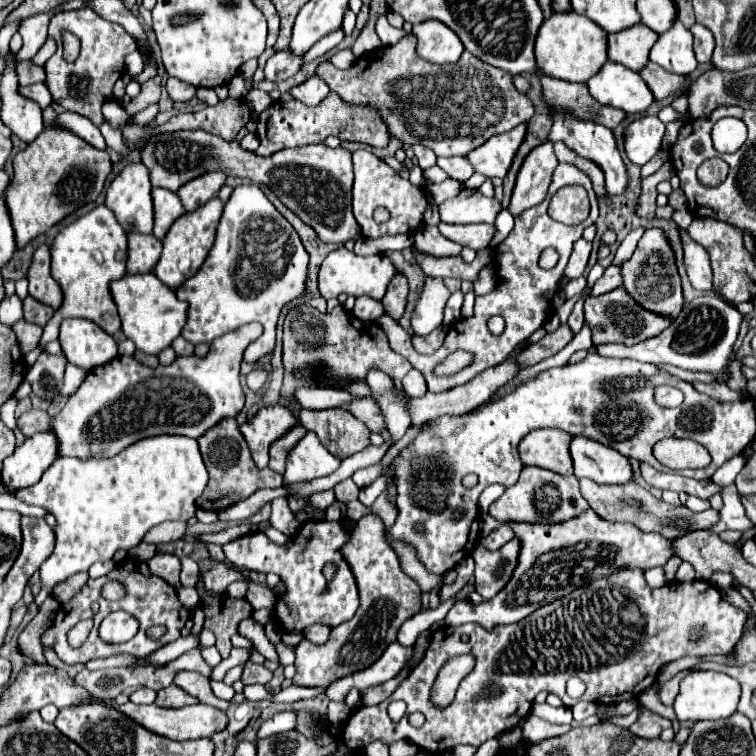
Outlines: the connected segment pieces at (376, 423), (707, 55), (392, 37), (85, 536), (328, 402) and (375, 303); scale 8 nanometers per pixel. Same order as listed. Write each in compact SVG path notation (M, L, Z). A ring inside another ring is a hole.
M361 398L361 400L355 400L347 406L343 406L347 410L351 410L355 416L359 416L359 420L363 420L371 432L383 432L387 430L387 422L385 422L385 416L381 412L381 408L371 400L371 398Z
M695 24L691 28L691 32L695 36L695 56L697 56L699 64L711 64L711 56L713 56L713 48L715 48L713 34L701 24Z
M379 16L379 20L377 20L377 34L379 34L383 46L393 46L405 32L399 30L399 28L393 28L393 26L387 22L385 16Z
M155 436L155 438L143 438L131 446L127 446L123 452L119 452L115 458L57 458L53 466L41 476L41 480L29 488L17 490L15 496L25 504L35 504L45 508L57 518L55 530L55 550L49 556L47 562L41 564L41 592L35 596L35 602L41 604L45 598L51 596L53 586L59 582L65 582L77 572L87 572L91 564L113 560L115 552L119 550L131 550L139 542L143 542L143 536L157 524L167 520L181 520L189 522L195 512L197 504L195 500L201 496L203 488L207 484L207 468L203 464L199 446L195 438L187 436Z
M297 388L295 396L302 408L322 410L340 407L344 403L357 399L346 391L337 391L331 388Z
M359 296L357 302L355 302L355 308L353 308L353 314L363 320L363 322L373 322L377 320L379 316L385 314L385 308L381 304L381 300L375 300L371 296Z

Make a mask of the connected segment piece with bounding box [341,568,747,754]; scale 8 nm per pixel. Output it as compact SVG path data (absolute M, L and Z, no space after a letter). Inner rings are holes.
M627 568L627 570L619 570L619 572L611 574L609 578L595 580L595 582L591 582L591 584L587 584L587 586L583 586L583 588L577 588L575 592L571 592L571 594L567 594L567 596L555 600L553 604L547 604L547 606L535 610L531 616L519 620L519 624L497 626L497 628L493 628L493 630L481 628L479 624L473 624L473 622L471 622L471 624L463 624L463 626L443 626L443 628L439 628L437 632L433 632L431 642L429 642L429 646L427 646L427 650L425 650L423 660L409 672L409 676L397 686L397 690L395 690L387 700L383 700L383 702L377 704L377 706L361 706L361 708L357 708L357 710L353 710L353 712L349 714L349 718L341 724L341 742L345 744L345 748L347 748L349 752L359 752L359 750L363 752L363 748L369 746L369 744L375 742L375 740L379 740L379 742L383 742L383 744L387 744L387 746L391 746L393 742L399 742L399 740L407 740L407 742L413 742L415 746L419 746L421 750L425 750L425 752L429 752L429 754L443 754L443 752L447 752L447 750L451 750L451 748L455 748L455 746L459 746L459 744L471 744L471 746L479 748L485 740L489 740L489 738L497 738L501 732L505 732L505 730L515 728L517 724L521 724L521 722L525 720L525 716L531 712L533 698L535 698L541 690L547 690L547 692L551 692L551 694L557 694L557 696L563 700L563 704L565 704L567 708L575 706L577 702L617 704L617 702L623 702L623 700L635 700L647 686L651 686L651 684L657 680L659 670L661 670L663 664L667 664L667 662L671 662L671 660L677 660L677 658L683 658L683 656L715 656L715 654L727 654L727 652L735 646L735 642L739 640L739 636L741 636L741 632L743 632L745 618L747 618L747 614L745 614L743 610L735 608L733 604L729 604L729 602L721 596L721 592L719 592L713 584L709 584L707 580L671 582L671 584L665 584L665 586L661 586L661 588L651 588L651 586L647 586L647 582L645 582L645 578L643 578L643 570L637 570L637 568L635 568L635 570L631 570L631 568ZM463 634L469 634L469 642L463 642L463 640L461 640ZM461 654L471 654L471 656L475 658L475 668L461 680L461 684L459 684L459 688L457 688L457 694L455 694L453 702L451 702L449 706L445 706L445 708L439 708L439 706L435 706L433 700L431 700L431 692L433 692L433 684L435 684L435 680L437 680L437 674L439 674L439 670L443 668L443 664L445 664L449 658L453 658L453 656L461 656ZM571 676L579 676L579 678L587 684L587 690L585 690L585 694L583 694L579 700L569 698L567 692L565 692L565 684L567 684L567 680L569 680ZM493 686L499 690L497 696L495 696L495 694L489 696L489 688L493 688ZM393 700L403 700L403 702L407 704L405 716L401 718L399 724L393 724L391 718L389 718L389 714L387 714L387 706L389 706ZM411 712L421 712L421 714L425 714L425 724L423 724L421 728L413 728L413 726L407 722L407 716L409 716Z

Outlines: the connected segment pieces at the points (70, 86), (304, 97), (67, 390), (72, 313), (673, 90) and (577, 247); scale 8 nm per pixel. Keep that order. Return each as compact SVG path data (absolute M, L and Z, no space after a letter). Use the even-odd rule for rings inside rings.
M89 8L79 10L65 10L51 18L49 22L49 36L57 42L57 52L47 60L45 72L47 72L47 88L57 104L61 104L65 110L81 114L89 118L95 126L103 124L101 106L105 102L115 102L113 96L113 84L117 78L125 72L125 56L137 50L137 42L127 34L127 30L121 24L113 24L107 20L99 20L95 12ZM61 30L69 30L81 40L81 54L79 60L69 64L63 60L61 54Z
M317 76L309 78L307 82L303 82L301 86L297 86L297 88L291 90L291 96L297 98L299 102L307 104L307 106L317 106L317 104L321 104L321 100L323 100L327 94L329 94L329 86L327 86L321 78L317 78Z
M68 363L64 374L63 394L73 394L79 388L79 384L85 380L85 376L87 376L87 372Z
M97 206L89 214L81 216L77 222L63 228L53 240L51 258L51 274L63 288L63 306L43 328L41 344L57 338L59 320L65 318L85 318L95 322L109 334L115 334L121 328L121 320L111 298L109 284L127 274L127 234L123 232L123 228L119 228L113 212L107 206Z
M649 62L647 68L643 68L641 78L647 82L647 86L651 88L651 92L653 92L653 96L655 96L657 102L659 102L659 100L665 100L665 98L669 98L669 96L675 96L679 90L681 90L683 94L689 94L687 88L683 90L683 86L685 86L685 76L671 74L671 72L667 72L667 70L659 68L659 66L653 64L653 62Z
M579 238L573 244L573 252L571 252L571 258L569 258L569 266L565 270L565 276L567 278L579 278L583 274L585 266L587 266L589 254L591 254L591 242L587 242L585 238Z

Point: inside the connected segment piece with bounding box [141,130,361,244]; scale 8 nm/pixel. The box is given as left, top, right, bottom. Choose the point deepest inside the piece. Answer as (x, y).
(314, 182)

